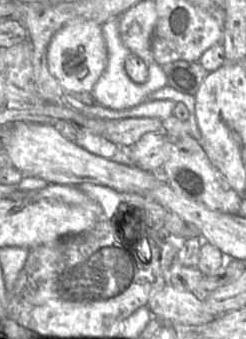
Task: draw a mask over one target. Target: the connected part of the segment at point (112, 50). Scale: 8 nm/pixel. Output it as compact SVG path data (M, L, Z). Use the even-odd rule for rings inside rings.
M118 17L107 20L101 26L107 47L108 63L105 71L90 92L98 105L115 110L132 108L146 101L151 93L168 85L168 80L162 66L156 62L148 66L149 76L145 83L137 84L132 81L124 67L125 60L131 52L120 37Z

